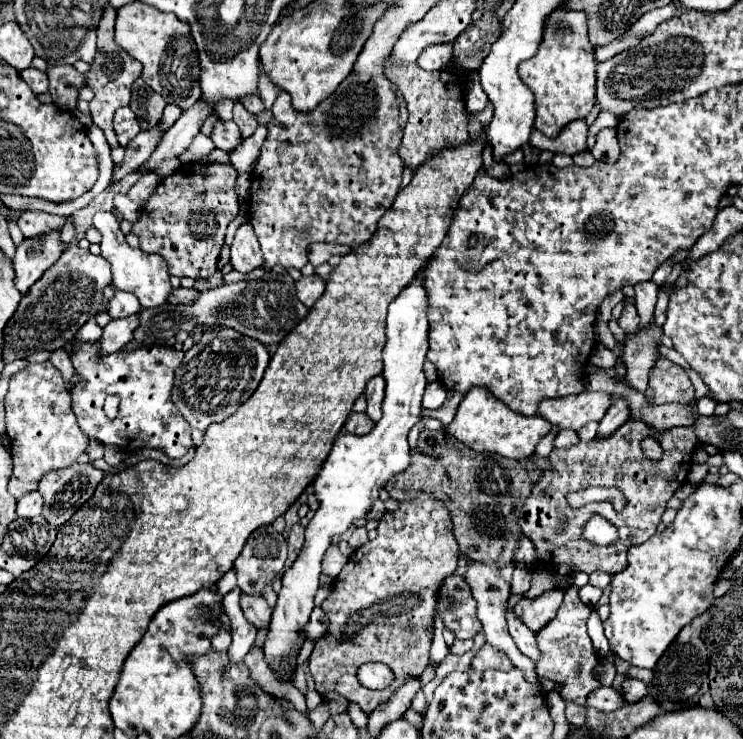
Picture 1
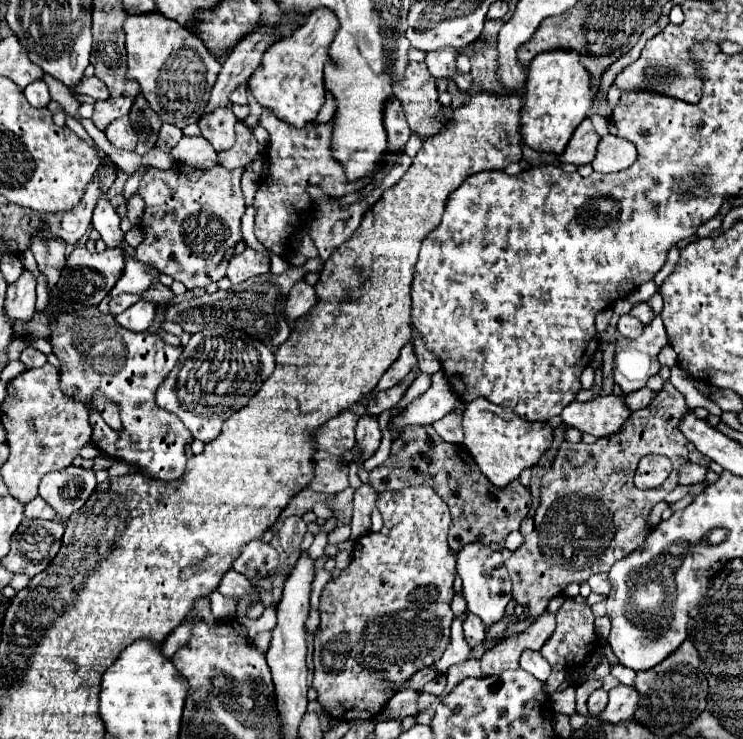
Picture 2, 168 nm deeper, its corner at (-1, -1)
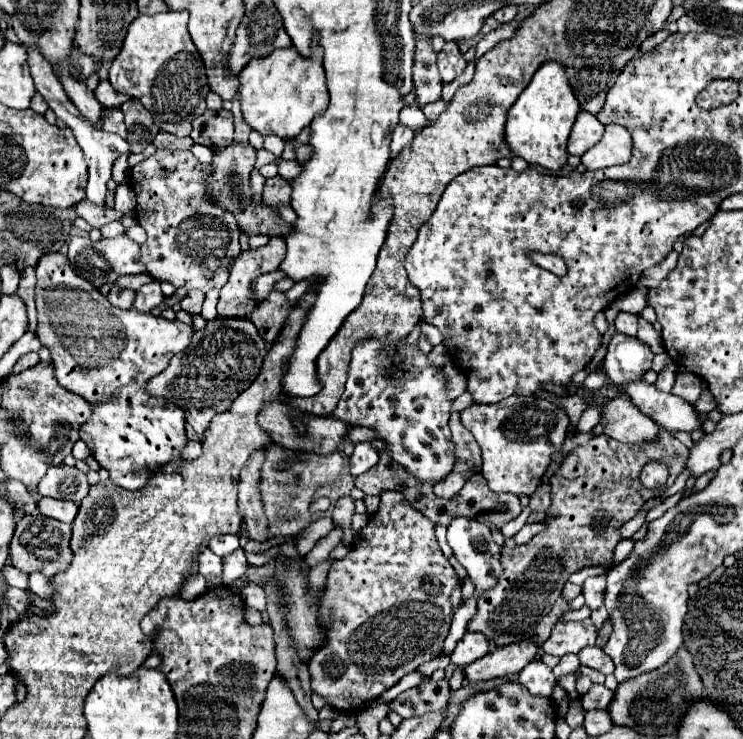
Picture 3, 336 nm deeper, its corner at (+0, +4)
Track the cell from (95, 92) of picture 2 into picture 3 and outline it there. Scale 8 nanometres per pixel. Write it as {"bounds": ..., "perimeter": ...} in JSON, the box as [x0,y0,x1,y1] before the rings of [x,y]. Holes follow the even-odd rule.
{"bounds":[96,80,132,108],"perimeter":[[[102,80],[100,84],[98,84],[98,88],[96,88],[96,98],[98,98],[98,102],[102,104],[102,106],[106,106],[106,108],[118,108],[118,106],[122,106],[124,102],[128,102],[128,100],[132,100],[132,96],[128,96],[128,94],[122,94],[122,92],[118,92],[118,90],[114,90],[112,88],[112,84],[108,82],[108,80]]]}

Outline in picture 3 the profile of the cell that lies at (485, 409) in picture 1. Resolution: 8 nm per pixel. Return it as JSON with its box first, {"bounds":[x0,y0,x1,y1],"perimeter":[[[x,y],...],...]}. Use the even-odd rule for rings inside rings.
{"bounds":[462,396,568,496],"perimeter":[[[510,396],[496,404],[474,404],[462,412],[462,424],[482,448],[482,476],[492,492],[532,496],[540,486],[550,458],[558,452],[568,434],[568,414],[546,398]]]}

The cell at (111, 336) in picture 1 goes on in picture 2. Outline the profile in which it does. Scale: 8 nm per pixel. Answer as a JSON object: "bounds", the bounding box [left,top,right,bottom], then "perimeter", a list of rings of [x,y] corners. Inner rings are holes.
{"bounds":[117,301,155,331],"perimeter":[[[139,301],[133,307],[129,307],[125,313],[117,315],[117,323],[129,331],[147,331],[155,317],[155,305],[149,301]]]}

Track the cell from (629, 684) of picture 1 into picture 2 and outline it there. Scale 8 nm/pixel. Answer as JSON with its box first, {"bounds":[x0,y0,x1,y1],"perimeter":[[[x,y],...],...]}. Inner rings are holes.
{"bounds":[599,685,639,723],"perimeter":[[[617,685],[609,691],[609,705],[605,707],[605,711],[599,717],[609,723],[627,721],[635,715],[637,703],[639,703],[639,695],[637,695],[637,691],[633,691],[633,687]]]}

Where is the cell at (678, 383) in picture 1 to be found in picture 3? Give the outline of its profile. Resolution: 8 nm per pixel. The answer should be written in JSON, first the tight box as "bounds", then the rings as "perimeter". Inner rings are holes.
{"bounds":[466,430,688,648],"perimeter":[[[666,430],[658,442],[642,446],[622,444],[600,434],[588,444],[574,448],[550,480],[550,510],[554,516],[546,518],[546,530],[524,546],[502,550],[500,562],[504,572],[500,582],[480,596],[478,612],[466,624],[466,630],[484,634],[496,648],[532,638],[538,622],[552,610],[570,574],[584,566],[608,564],[620,542],[620,526],[632,520],[646,500],[660,494],[660,490],[648,490],[640,482],[644,464],[654,460],[662,460],[670,476],[678,478],[688,460],[688,448]]]}

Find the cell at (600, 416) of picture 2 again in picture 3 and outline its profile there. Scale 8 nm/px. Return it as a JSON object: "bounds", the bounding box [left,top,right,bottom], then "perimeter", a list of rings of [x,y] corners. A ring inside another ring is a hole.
{"bounds":[602,398,660,444],"perimeter":[[[614,398],[602,408],[602,420],[606,422],[604,434],[626,444],[644,444],[658,438],[660,428],[646,414],[640,414],[636,406],[626,398]]]}

